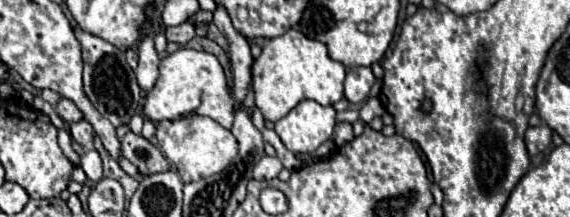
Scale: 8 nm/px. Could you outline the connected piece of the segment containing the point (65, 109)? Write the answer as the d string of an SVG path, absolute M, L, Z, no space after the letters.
M62 98L56 106L54 106L54 112L66 122L66 124L72 124L72 122L78 122L82 118L82 112L66 98Z

